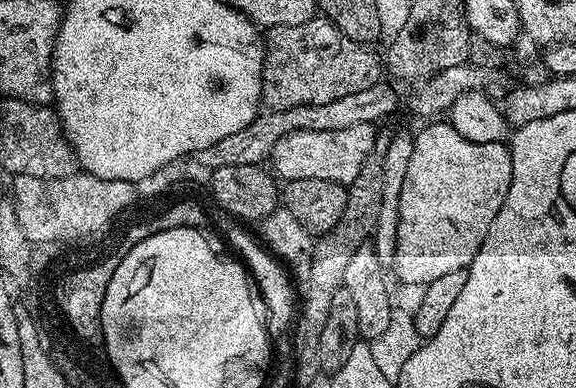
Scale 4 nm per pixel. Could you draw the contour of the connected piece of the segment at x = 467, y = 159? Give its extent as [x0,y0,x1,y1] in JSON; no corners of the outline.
[392,121,512,285]

